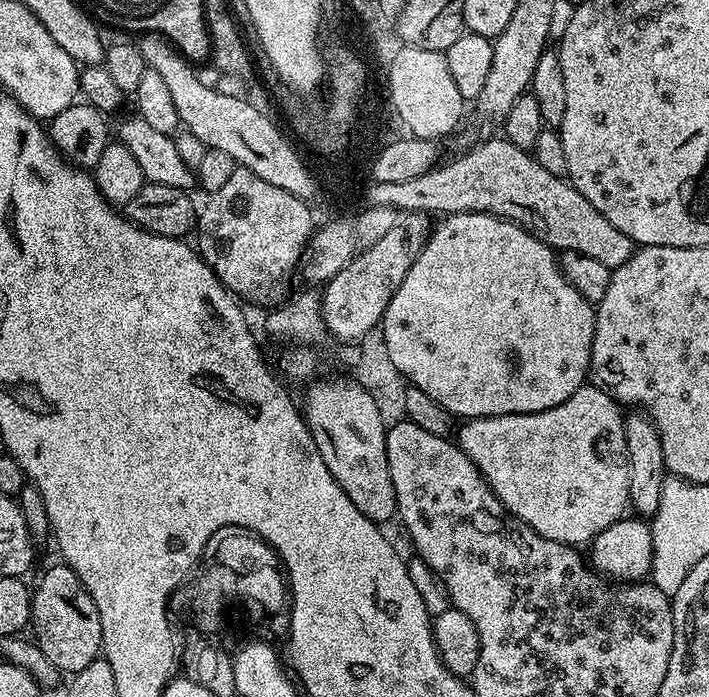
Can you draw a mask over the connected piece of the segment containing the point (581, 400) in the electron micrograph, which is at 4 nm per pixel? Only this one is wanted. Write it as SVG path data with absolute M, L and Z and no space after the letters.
M585 386L550 410L469 419L461 423L464 424L461 428L459 425L458 443L513 516L520 517L535 532L542 534L542 538L584 546L602 534L606 526L621 519L629 507L630 474L624 417L621 405L603 388Z

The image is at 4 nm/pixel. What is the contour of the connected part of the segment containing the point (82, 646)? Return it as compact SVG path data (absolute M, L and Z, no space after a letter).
M57 562L40 580L40 585L34 588L32 597L32 618L30 632L33 632L34 643L40 648L42 654L64 674L75 674L86 670L90 662L101 659L104 639L102 638L102 622L98 614L98 606L94 606L94 598L82 586L78 574L70 570L67 564Z

